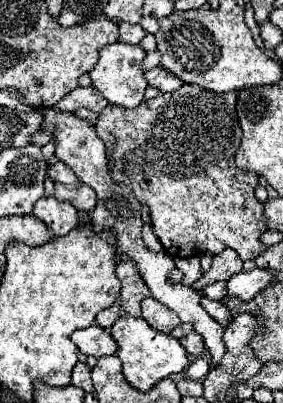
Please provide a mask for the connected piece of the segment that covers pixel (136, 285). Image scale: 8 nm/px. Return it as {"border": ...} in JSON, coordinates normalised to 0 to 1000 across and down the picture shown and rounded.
{"border":[[[463,645],[413,655],[413,690],[428,695],[428,730],[420,730],[420,744],[392,764],[371,764],[343,784],[343,809],[357,814],[392,814],[399,799],[442,779],[498,784],[498,744],[534,734],[519,705],[498,695]]]}

